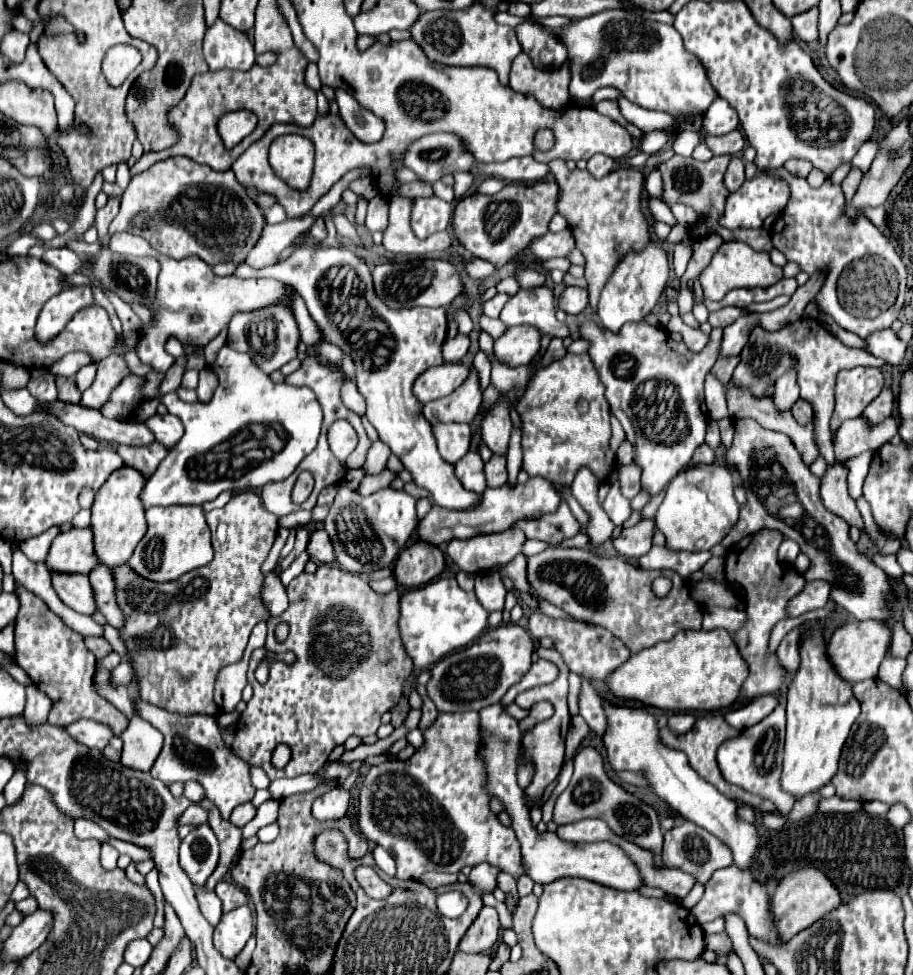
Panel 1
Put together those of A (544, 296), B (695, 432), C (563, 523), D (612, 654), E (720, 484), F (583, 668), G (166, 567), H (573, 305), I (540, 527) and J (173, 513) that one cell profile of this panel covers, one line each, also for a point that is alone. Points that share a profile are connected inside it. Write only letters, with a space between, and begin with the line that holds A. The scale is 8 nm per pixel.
A
B
C I
D F
E
G J
H

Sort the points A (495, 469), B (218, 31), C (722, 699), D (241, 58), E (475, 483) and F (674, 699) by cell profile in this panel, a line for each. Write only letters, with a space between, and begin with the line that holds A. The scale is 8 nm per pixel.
A
B D
C F
E

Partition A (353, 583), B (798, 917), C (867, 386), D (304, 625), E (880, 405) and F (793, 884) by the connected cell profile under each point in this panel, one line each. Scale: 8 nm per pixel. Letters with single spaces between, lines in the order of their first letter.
A D
B F
C
E

